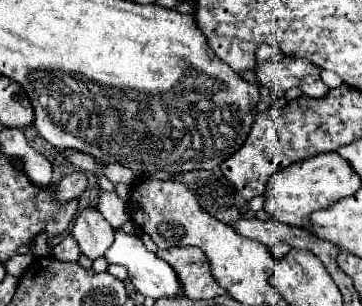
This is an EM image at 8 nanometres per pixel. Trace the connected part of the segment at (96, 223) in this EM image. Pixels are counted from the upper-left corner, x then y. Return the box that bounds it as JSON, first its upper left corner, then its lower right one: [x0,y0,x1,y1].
[72,209,114,261]

